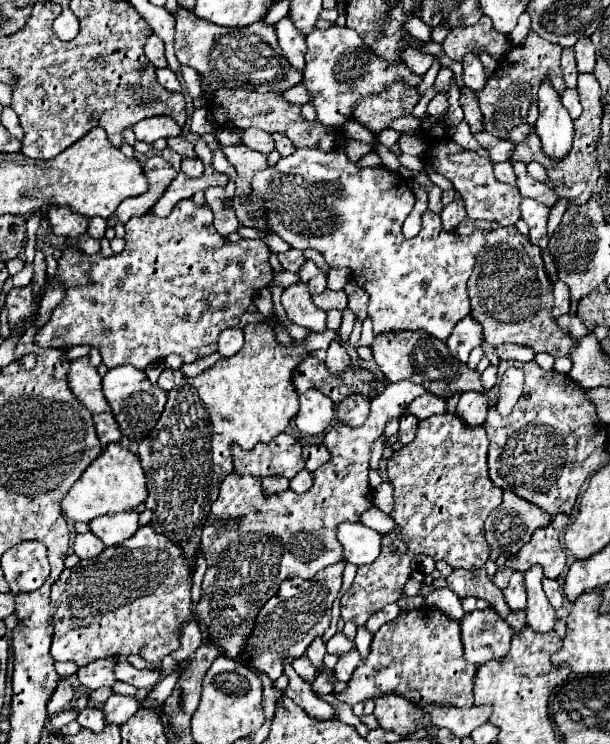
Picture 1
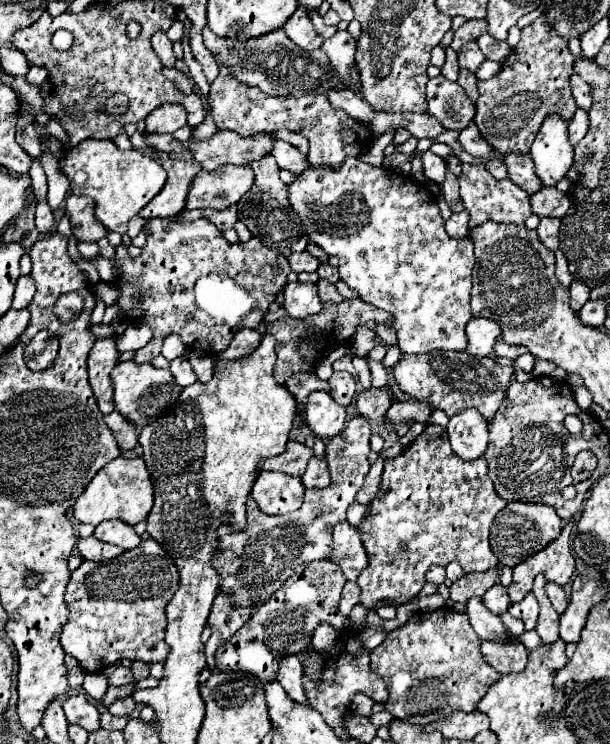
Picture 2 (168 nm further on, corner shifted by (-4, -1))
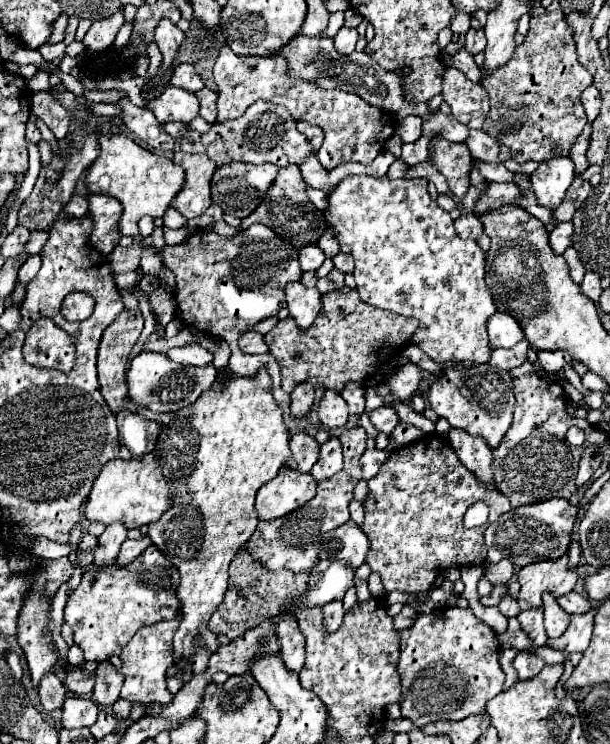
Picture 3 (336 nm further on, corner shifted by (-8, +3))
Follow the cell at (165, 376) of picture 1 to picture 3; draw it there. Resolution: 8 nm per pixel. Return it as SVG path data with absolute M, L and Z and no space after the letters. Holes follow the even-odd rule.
M188 343L188 345L184 345L184 347L170 349L170 351L168 351L168 357L170 357L172 361L178 361L180 365L194 365L194 367L212 363L212 355L210 355L204 347L200 347L198 343Z

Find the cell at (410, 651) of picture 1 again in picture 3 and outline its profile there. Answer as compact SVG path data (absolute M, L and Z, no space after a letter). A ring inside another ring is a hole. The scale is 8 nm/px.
M448 607L438 613L420 613L412 627L400 633L400 659L396 671L402 679L400 713L416 727L424 727L434 721L454 719L460 721L468 715L484 711L488 699L496 697L504 689L504 671L498 663L498 641L492 627L480 621L470 607Z

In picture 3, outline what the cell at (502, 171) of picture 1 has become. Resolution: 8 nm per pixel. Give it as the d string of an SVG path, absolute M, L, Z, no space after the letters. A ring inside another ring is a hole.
M470 131L468 141L466 141L470 153L474 159L486 161L490 165L500 163L500 145L484 131Z

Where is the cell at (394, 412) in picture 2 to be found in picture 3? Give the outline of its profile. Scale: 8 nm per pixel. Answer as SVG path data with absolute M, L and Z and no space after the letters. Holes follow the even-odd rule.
M382 405L370 413L370 421L378 431L390 435L400 419L398 419L398 413L392 409L392 405Z

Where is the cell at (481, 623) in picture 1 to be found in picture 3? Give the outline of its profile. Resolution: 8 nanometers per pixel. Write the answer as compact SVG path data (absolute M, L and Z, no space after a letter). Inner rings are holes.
M520 651L514 661L512 661L516 673L518 673L518 679L532 679L536 673L540 673L540 669L546 665L540 657L536 657L534 653L528 653L528 651Z

